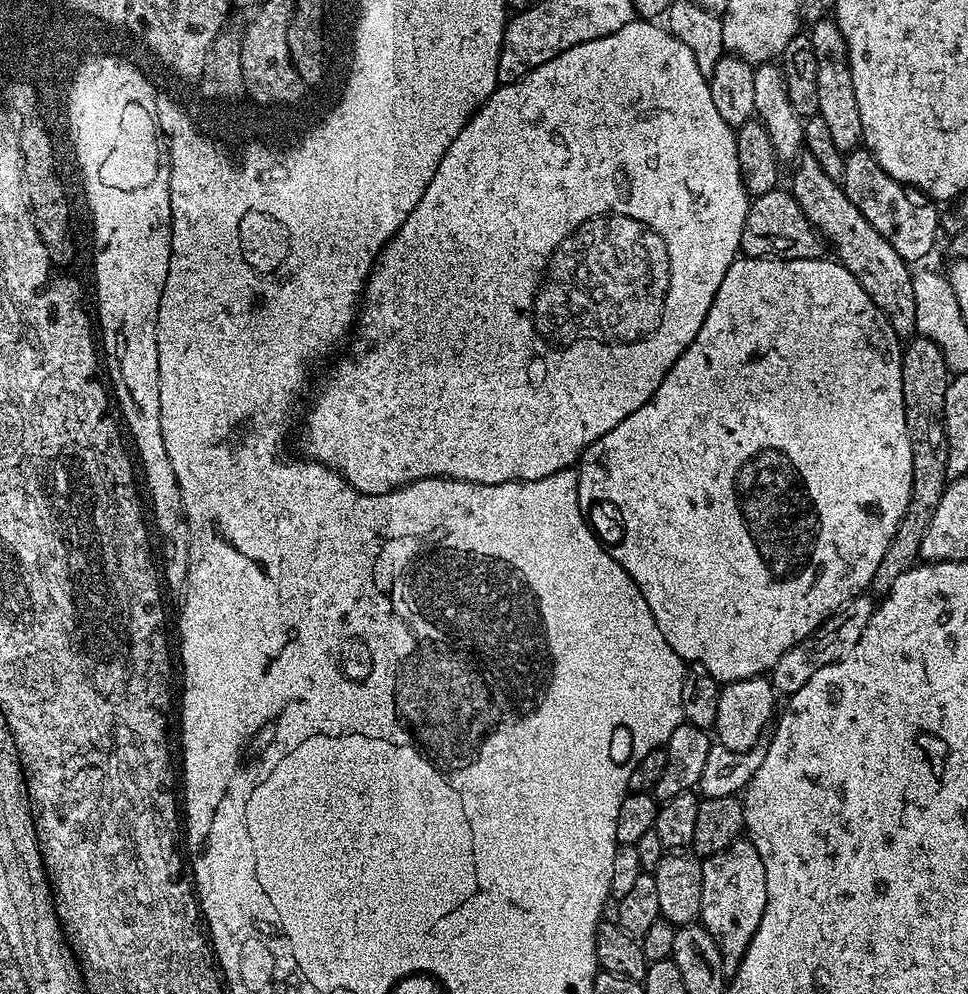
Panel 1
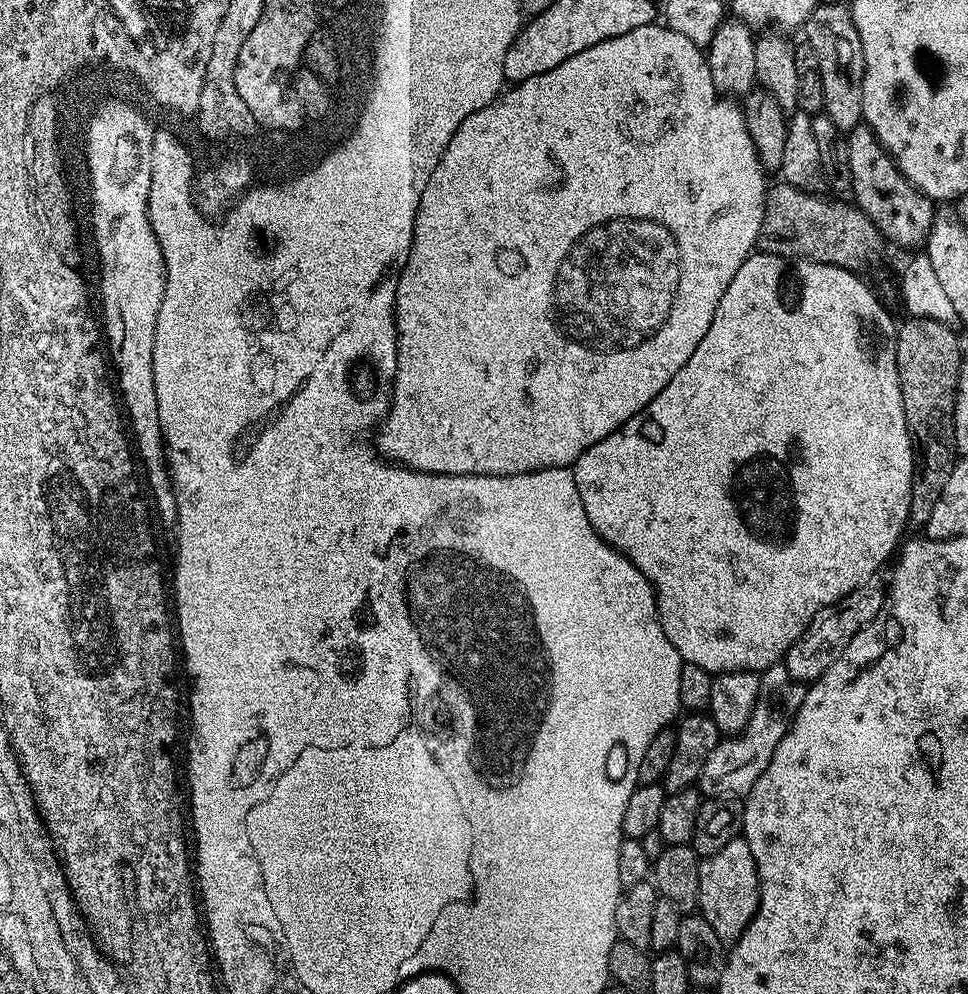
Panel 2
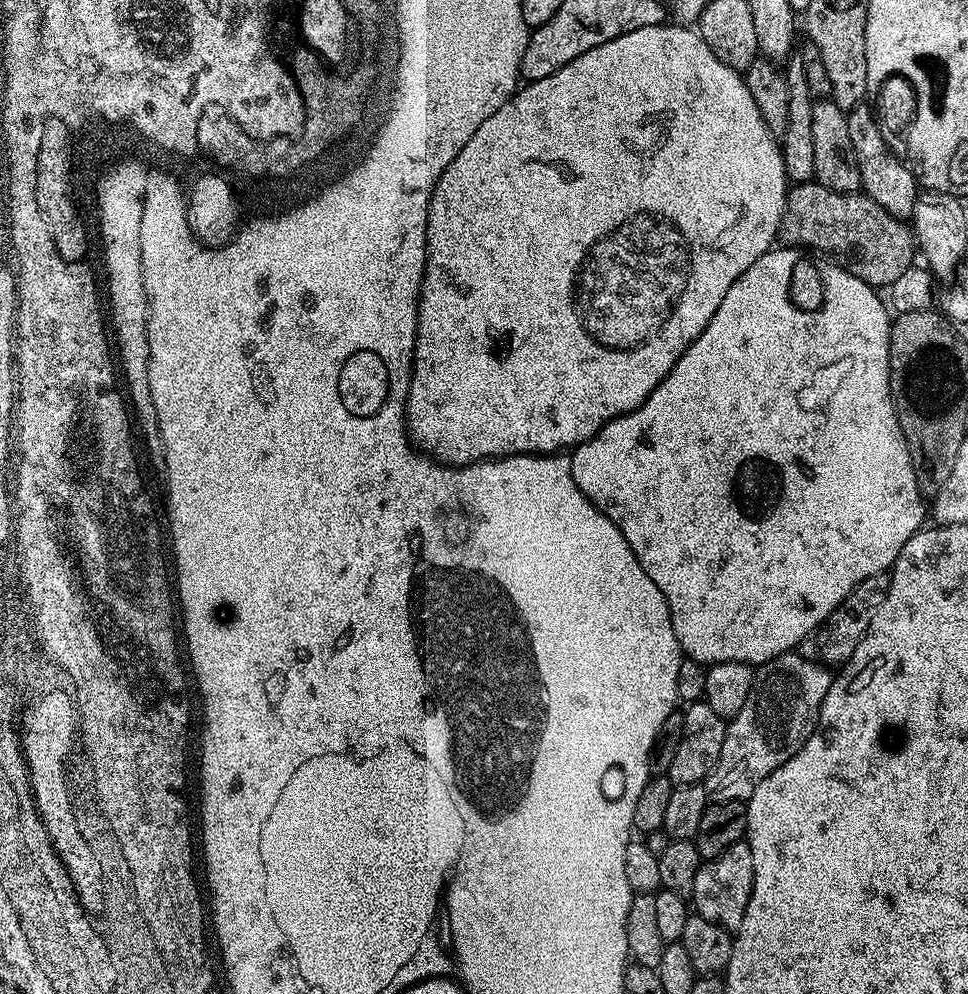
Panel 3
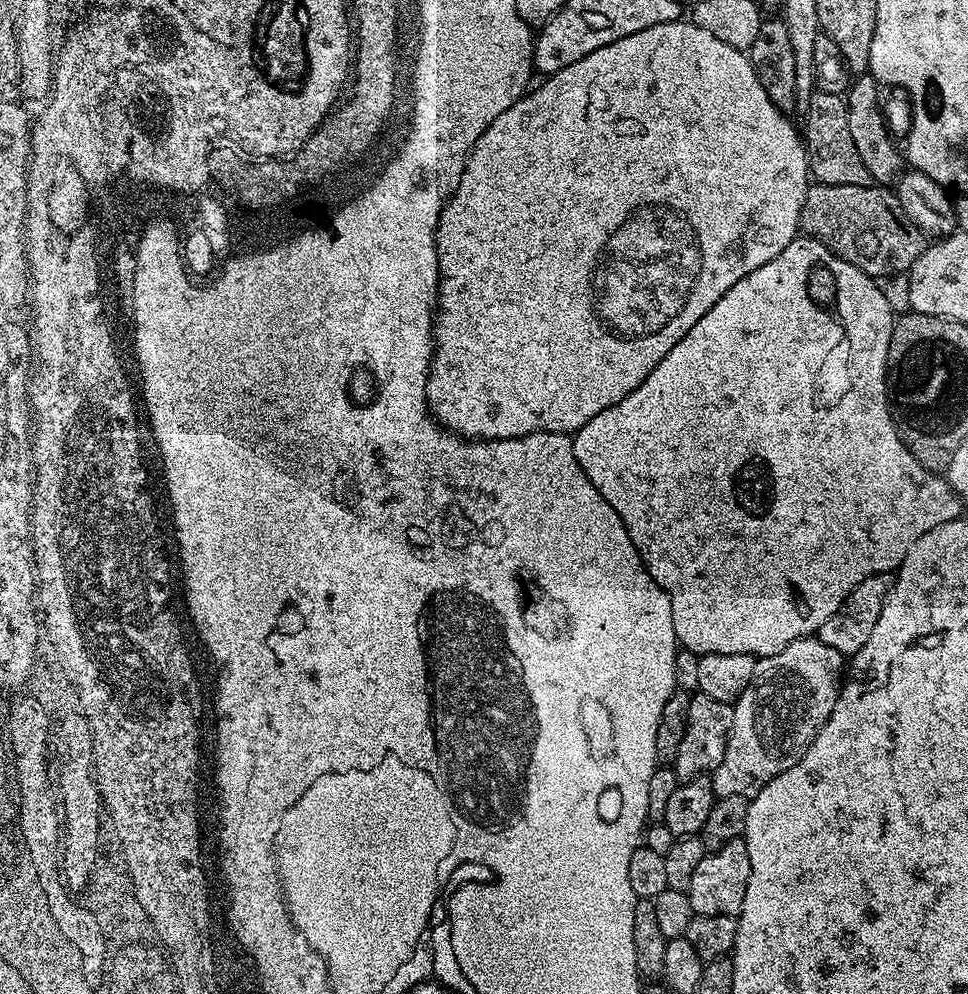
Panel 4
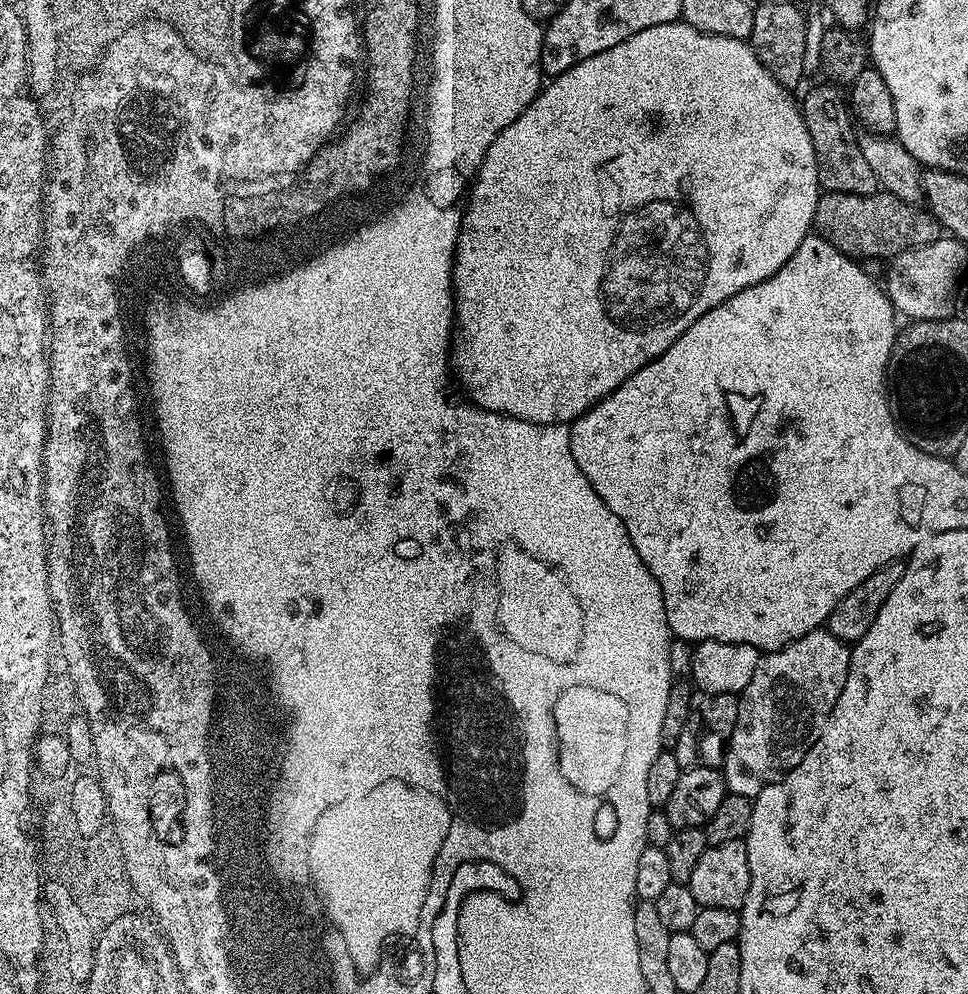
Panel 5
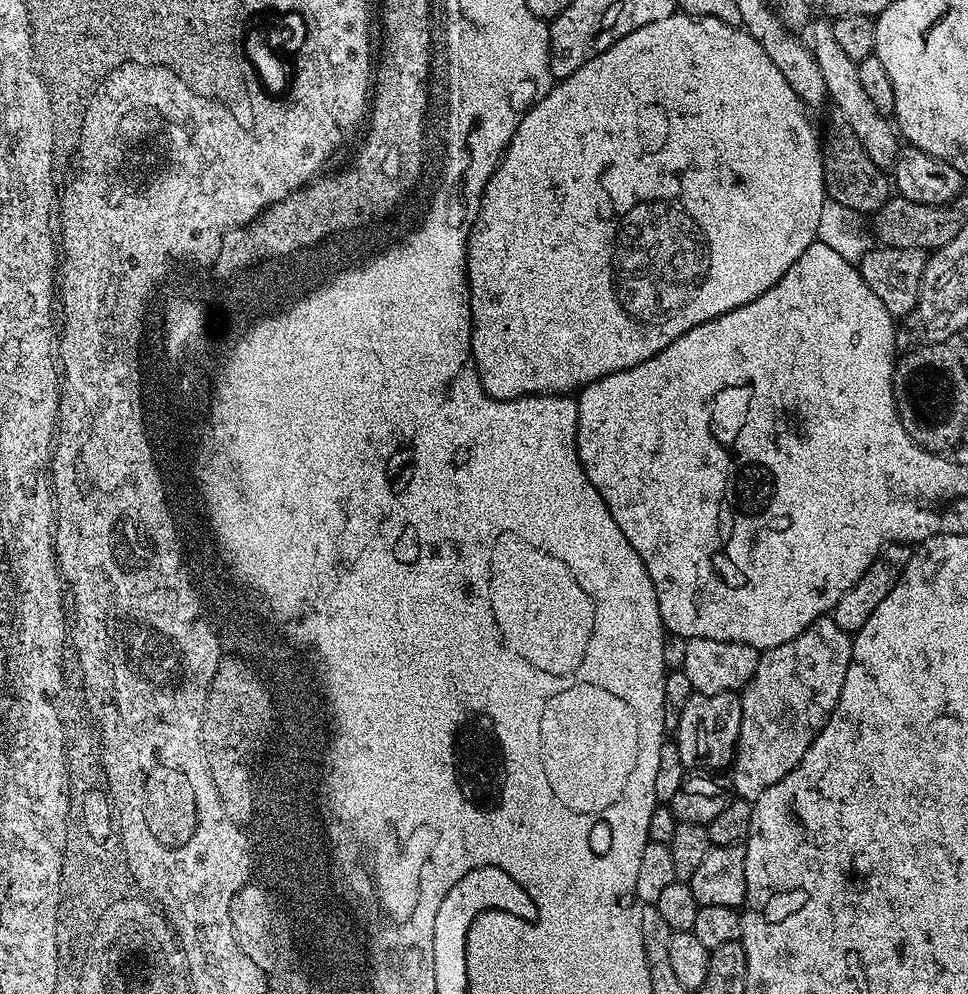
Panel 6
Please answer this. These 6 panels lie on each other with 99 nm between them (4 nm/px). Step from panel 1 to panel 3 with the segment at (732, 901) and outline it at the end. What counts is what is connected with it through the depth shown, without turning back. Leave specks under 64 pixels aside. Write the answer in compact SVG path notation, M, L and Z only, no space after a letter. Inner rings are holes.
M742 839L736 844L731 844L725 852L718 854L713 860L705 860L701 863L694 878L690 904L695 915L723 928L735 930L742 926L742 918L746 914L746 906L750 902L753 886L754 854L750 854L747 839Z

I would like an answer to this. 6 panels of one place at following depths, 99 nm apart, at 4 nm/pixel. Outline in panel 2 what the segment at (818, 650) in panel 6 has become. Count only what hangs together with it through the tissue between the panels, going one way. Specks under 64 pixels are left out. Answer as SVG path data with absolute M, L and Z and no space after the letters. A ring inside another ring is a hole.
M782 662L764 669L760 676L760 693L750 714L750 722L740 732L721 739L720 744L714 746L714 754L706 758L706 766L702 766L698 787L705 797L747 797L754 782L758 782L762 770L770 766L770 758L774 758L778 742L782 742L792 717L798 714L802 706L805 691L805 685L795 680Z

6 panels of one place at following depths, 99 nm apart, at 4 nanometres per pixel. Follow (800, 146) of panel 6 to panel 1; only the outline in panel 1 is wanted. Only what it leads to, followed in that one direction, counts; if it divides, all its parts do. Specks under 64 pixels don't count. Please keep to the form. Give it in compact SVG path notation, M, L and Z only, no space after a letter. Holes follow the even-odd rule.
M637 18L637 19L635 19L635 20L631 20L631 21L630 21L630 23L629 23L629 24L627 24L627 25L626 25L626 26L622 26L622 30L618 30L618 31L617 31L617 32L615 32L615 33L614 33L614 34L606 34L606 38L594 38L594 39L593 39L593 40L591 40L591 41L590 41L590 42L582 42L582 43L581 43L581 44L579 44L579 45L578 45L578 46L570 46L570 50L566 50L566 51L565 51L565 52L563 52L563 53L562 53L562 54L558 54L558 55L557 55L557 56L555 56L555 57L554 57L554 58L550 58L550 62L542 62L542 66L538 66L538 67L537 67L537 68L535 68L535 69L534 69L534 70L530 70L530 71L529 71L529 72L527 72L527 73L526 73L526 74L525 74L525 76L523 76L523 78L522 78L522 79L521 79L521 80L509 80L509 81L507 81L507 82L504 82L504 83L501 83L501 84L500 84L500 85L499 85L499 87L497 87L497 89L496 89L496 91L494 91L494 92L492 92L492 93L491 93L491 94L489 94L489 95L488 95L488 100L487 100L487 101L486 101L486 103L484 103L484 104L481 104L481 105L480 105L480 107L479 107L479 108L477 108L477 109L476 109L476 111L475 111L475 112L473 112L473 114L472 114L472 116L471 116L471 117L470 117L470 118L469 118L469 120L468 120L468 122L467 122L467 124L465 124L465 125L464 125L464 129L463 129L463 130L462 130L462 131L460 131L460 133L458 133L458 135L456 135L456 137L455 137L455 138L454 138L454 142L450 142L450 146L449 146L449 147L448 147L448 149L447 149L447 150L446 150L446 154L445 154L445 155L444 155L444 157L443 157L443 158L442 158L442 162L441 162L441 163L440 163L440 165L439 165L439 166L438 166L438 170L434 170L434 174L433 174L433 175L432 175L432 176L430 176L430 177L427 177L427 180L426 180L426 183L425 183L425 184L428 184L428 185L426 185L426 186L425 186L425 188L422 188L422 191L421 191L421 192L420 192L420 197L419 197L419 198L418 198L418 206L414 206L414 210L410 210L410 214L409 214L409 215L408 215L408 217L407 217L407 218L406 218L406 222L402 222L402 226L401 226L401 227L400 227L400 228L399 228L399 229L398 229L398 230L397 230L397 231L396 231L396 235L395 235L395 239L396 239L396 240L397 240L397 241L399 241L399 240L425 240L425 242L426 242L426 243L428 243L428 244L476 244L476 248L440 248L440 249L438 249L438 250L437 250L437 252L436 252L436 256L388 256L388 255L389 255L389 254L384 254L384 255L381 255L381 256L380 256L380 257L379 257L379 259L377 259L377 261L376 261L376 263L375 263L375 264L373 264L373 265L372 265L372 271L371 271L371 272L369 272L369 274L368 274L368 282L367 282L367 284L365 284L365 286L364 286L364 291L363 291L363 293L362 293L362 307L361 307L361 308L360 308L360 309L359 309L359 312L358 312L358 323L357 323L357 324L356 324L356 325L355 325L355 328L354 328L354 337L355 337L355 336L356 336L356 340L357 340L357 342L358 342L358 343L360 343L360 344L361 344L361 346L362 346L362 347L364 347L364 348L360 348L360 349L358 349L358 350L357 350L357 352L356 352L356 353L354 353L354 354L353 354L353 356L348 356L348 357L346 357L346 358L345 358L345 360L340 360L340 361L338 361L338 362L337 362L337 364L336 364L336 365L334 365L334 366L333 366L333 368L332 368L332 369L330 369L330 370L329 370L329 372L328 372L328 377L326 377L326 378L325 378L325 380L324 380L324 385L322 385L322 386L321 386L321 388L320 388L320 389L318 389L318 390L317 390L317 392L316 392L316 397L312 397L312 398L311 398L311 400L310 400L310 407L311 407L311 408L320 408L320 440L314 440L314 454L313 454L313 455L312 455L312 457L311 457L311 459L313 459L313 460L317 460L317 461L319 461L319 463L320 463L320 464L324 464L324 465L326 465L326 466L327 466L327 468L333 468L333 470L335 470L335 472L337 472L337 473L338 473L338 474L339 474L339 475L340 475L340 477L342 477L342 479L343 479L343 480L347 480L347 481L349 481L349 482L361 482L361 481L360 481L360 480L392 480L392 481L388 481L388 482L407 482L407 481L410 481L410 480L425 480L425 479L426 479L426 478L430 478L430 477L431 477L431 476L443 476L443 477L444 477L444 479L445 479L445 480L465 480L465 481L466 481L466 482L474 482L474 483L475 483L475 484L501 484L501 483L502 483L502 482L518 482L518 481L519 481L519 480L537 480L537 479L538 479L538 478L546 478L546 474L554 474L554 473L555 473L555 472L557 472L557 471L558 471L558 470L566 470L566 469L567 469L567 468L572 468L572 467L573 467L573 465L575 465L575 464L576 464L576 463L577 463L577 461L579 461L579 459L580 459L580 456L581 456L581 455L582 455L582 454L583 454L583 452L585 452L585 451L586 451L586 450L587 450L587 448L589 448L589 446L591 446L591 444L593 444L593 443L594 443L594 442L598 442L598 438L602 438L602 434L610 434L610 430L614 430L614 426L618 426L618 422L622 422L622 418L630 418L630 414L634 414L634 410L638 410L638 406L642 406L642 405L643 405L643 404L645 404L645 402L646 402L646 401L648 401L648 400L650 400L650 399L652 399L652 396L653 396L653 394L654 394L654 393L655 393L655 392L656 392L656 391L657 391L657 390L658 390L658 386L659 386L659 385L660 385L660 383L661 383L661 382L662 382L662 378L666 378L666 374L667 374L667 373L668 373L668 372L669 372L669 371L670 371L670 369L671 369L671 368L672 368L672 367L673 367L673 366L674 366L674 362L678 362L678 358L679 358L679 357L680 357L680 356L681 356L681 355L682 355L682 354L683 354L683 353L684 353L684 351L685 351L685 350L686 350L686 346L690 346L690 342L694 342L694 338L695 338L695 337L696 337L696 335L697 335L697 334L698 334L698 330L702 330L702 322L706 322L706 314L707 314L707 313L708 313L708 311L709 311L709 310L710 310L710 302L714 302L714 294L718 294L718 286L722 286L722 278L726 278L726 270L730 270L730 266L731 266L731 265L732 265L732 263L734 263L734 261L735 261L735 260L736 260L736 259L737 259L737 258L738 258L738 257L739 257L739 256L740 256L740 255L741 255L741 250L740 250L740 242L741 242L741 240L742 240L742 226L746 226L746 214L747 214L747 213L748 213L748 206L749 206L749 203L750 203L750 197L749 197L749 195L748 195L748 191L747 191L747 190L745 190L745 189L744 189L744 183L743 183L743 182L742 182L742 174L741 174L741 173L740 173L740 167L739 167L739 166L738 166L738 146L737 146L737 145L736 145L736 134L735 134L735 131L734 131L734 129L733 129L733 128L731 128L731 126L730 126L730 125L729 125L729 124L727 124L727 122L725 122L725 121L723 121L723 119L722 119L722 114L718 114L718 109L717 109L717 108L716 108L716 107L714 107L714 98L710 98L710 86L709 86L709 85L708 85L708 76L707 76L707 75L704 75L704 74L703 74L703 73L702 73L702 72L700 72L700 70L699 70L699 68L698 68L698 64L696 64L696 62L695 62L695 60L694 60L694 55L693 55L693 54L691 54L691 52L690 52L690 50L689 50L689 49L688 49L688 48L687 48L687 46L685 46L685 45L684 45L684 44L683 44L683 43L682 43L682 42L680 42L680 41L679 41L679 40L678 40L678 38L676 38L676 37L674 37L674 36L672 36L672 35L671 35L671 33L670 33L670 32L669 32L669 30L668 30L668 28L667 28L667 27L664 27L664 26L661 26L661 28L659 28L659 26L658 26L658 25L656 25L656 24L659 24L659 23L656 23L656 22L649 22L649 21L648 21L648 20L647 20L647 19L644 19L644 18Z

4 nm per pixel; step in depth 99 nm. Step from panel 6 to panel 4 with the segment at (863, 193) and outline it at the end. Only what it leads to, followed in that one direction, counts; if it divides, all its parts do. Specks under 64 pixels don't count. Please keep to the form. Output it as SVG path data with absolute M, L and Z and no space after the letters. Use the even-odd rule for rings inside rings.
M813 91L810 106L802 109L802 116L802 139L808 149L808 170L815 183L830 186L866 186L873 183L870 170L866 170L854 146L854 137L850 134L846 114L846 99L843 95Z

